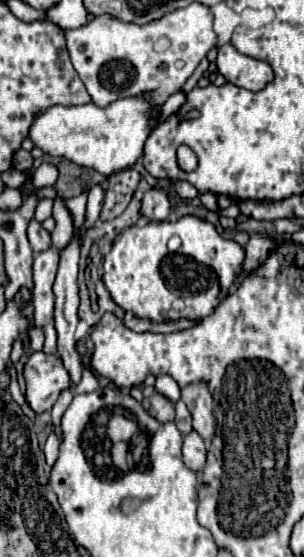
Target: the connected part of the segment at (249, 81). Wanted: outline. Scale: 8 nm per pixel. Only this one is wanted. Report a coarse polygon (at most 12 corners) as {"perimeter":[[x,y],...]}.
{"perimeter":[[219,47],[217,69],[229,83],[261,91],[269,63]]}

